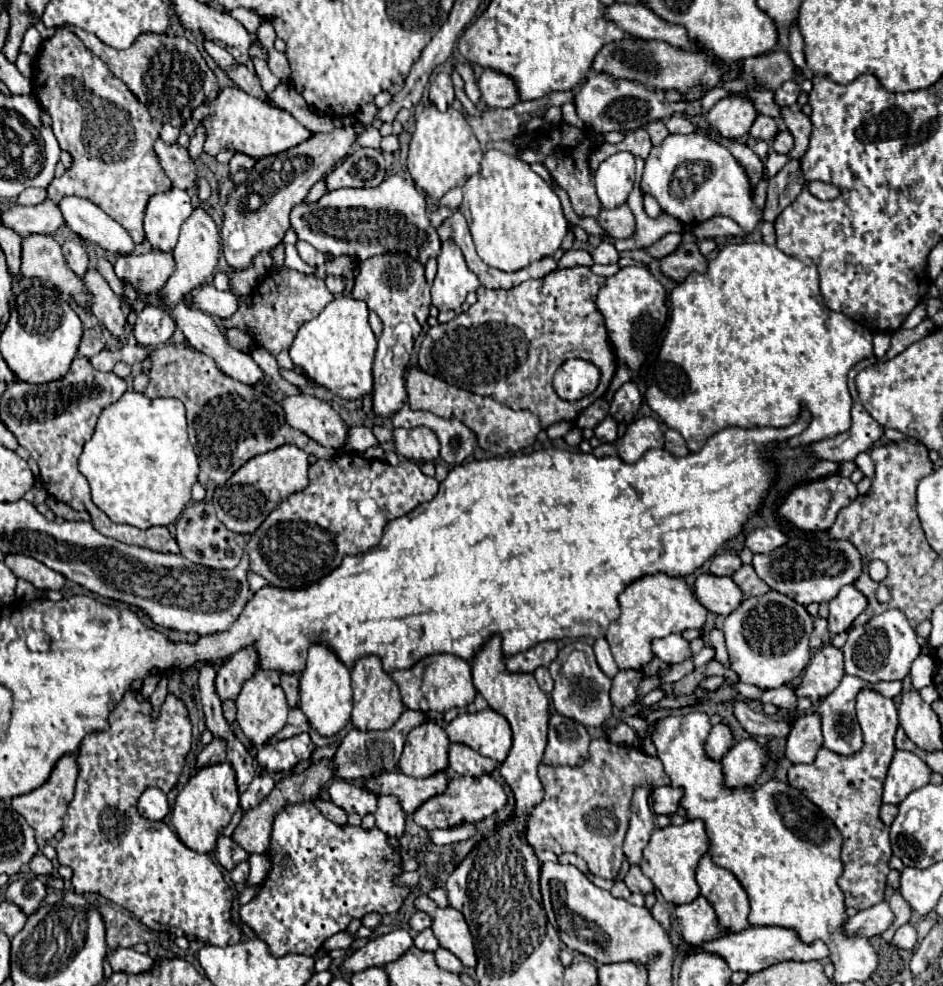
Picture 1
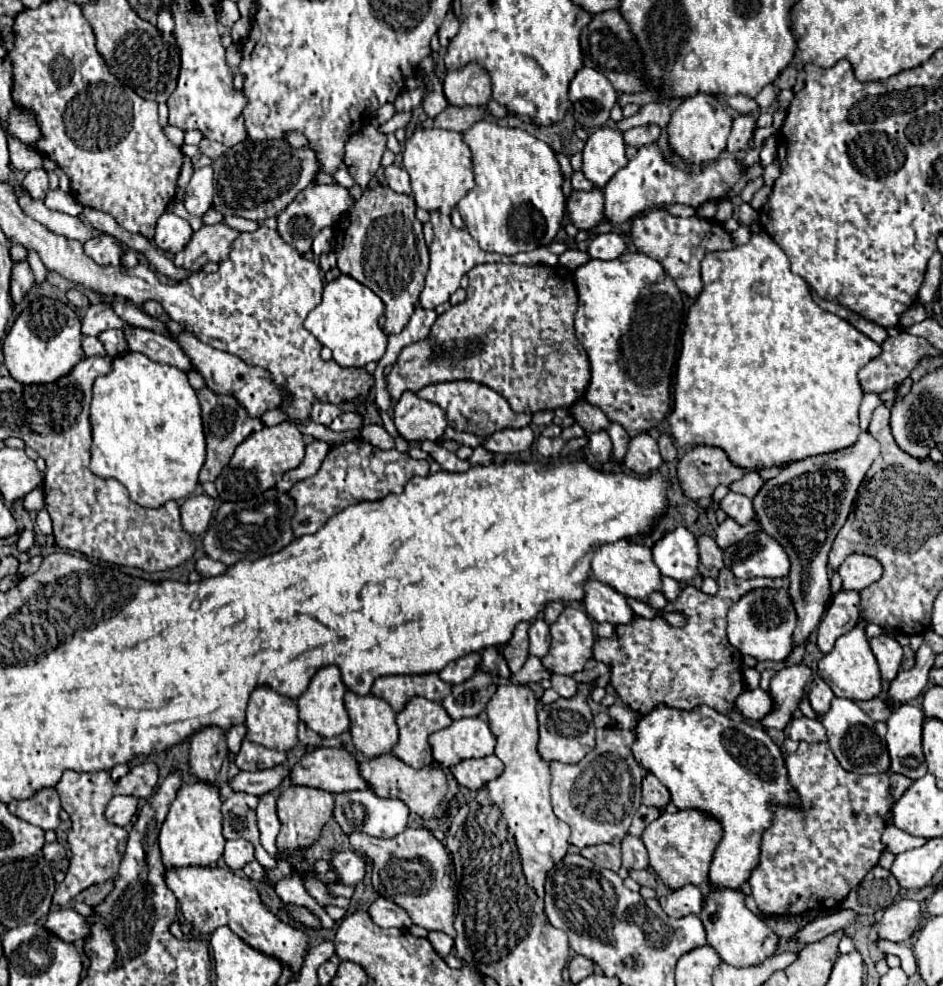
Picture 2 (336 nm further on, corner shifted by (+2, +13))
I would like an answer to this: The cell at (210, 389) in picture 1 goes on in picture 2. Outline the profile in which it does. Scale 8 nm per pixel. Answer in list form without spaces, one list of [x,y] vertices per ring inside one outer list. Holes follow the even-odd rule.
[[[203,387],[197,391],[199,403],[201,403],[201,419],[203,419],[203,429],[205,429],[205,439],[207,439],[207,459],[201,469],[199,481],[215,481],[221,469],[229,463],[229,459],[235,453],[235,447],[241,445],[253,431],[263,429],[263,421],[259,417],[251,417],[245,407],[233,397],[233,395],[217,395],[211,389]]]

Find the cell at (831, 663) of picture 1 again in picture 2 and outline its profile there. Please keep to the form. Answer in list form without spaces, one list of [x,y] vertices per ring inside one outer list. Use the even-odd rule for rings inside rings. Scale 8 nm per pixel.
[[[839,591],[833,595],[827,613],[817,627],[817,647],[823,653],[831,653],[837,637],[845,635],[859,623],[859,593]]]

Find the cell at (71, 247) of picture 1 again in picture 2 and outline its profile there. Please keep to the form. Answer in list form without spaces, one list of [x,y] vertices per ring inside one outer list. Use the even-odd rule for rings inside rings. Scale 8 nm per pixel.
[[[99,235],[97,239],[91,239],[83,245],[85,255],[91,257],[97,265],[119,265],[121,259],[121,247],[117,245],[115,237],[111,235]]]

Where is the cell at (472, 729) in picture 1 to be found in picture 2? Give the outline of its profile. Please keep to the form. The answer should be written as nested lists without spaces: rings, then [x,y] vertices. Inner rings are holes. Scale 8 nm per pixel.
[[[479,717],[455,719],[449,727],[435,731],[429,737],[433,757],[445,767],[453,767],[463,759],[487,757],[495,749],[495,735],[487,721]]]

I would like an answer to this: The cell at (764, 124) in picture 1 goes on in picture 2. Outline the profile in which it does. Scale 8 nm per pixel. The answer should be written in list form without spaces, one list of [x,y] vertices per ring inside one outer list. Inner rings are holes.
[[[737,115],[735,121],[733,121],[733,129],[731,129],[731,135],[729,135],[729,141],[727,141],[727,151],[729,153],[735,153],[735,151],[741,151],[749,145],[751,137],[753,137],[753,131],[755,131],[755,117],[753,115]]]

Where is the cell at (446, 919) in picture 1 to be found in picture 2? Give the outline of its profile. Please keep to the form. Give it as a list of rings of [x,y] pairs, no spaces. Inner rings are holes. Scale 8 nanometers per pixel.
[[[405,829],[395,839],[377,839],[355,831],[349,835],[349,843],[355,851],[373,861],[373,889],[401,905],[415,925],[427,931],[443,931],[455,937],[455,895],[451,883],[451,859],[441,841],[437,841],[427,829]]]

